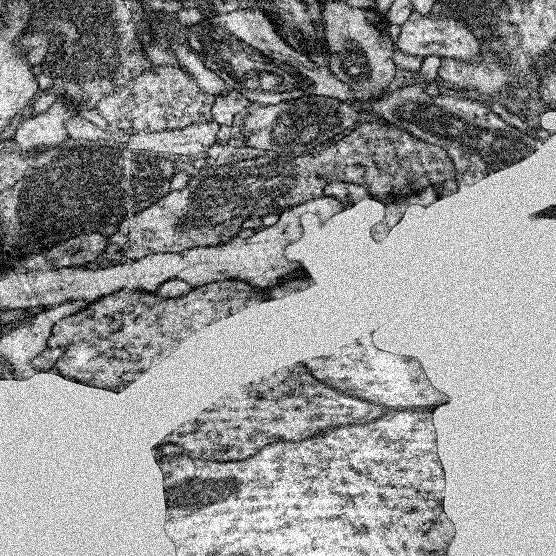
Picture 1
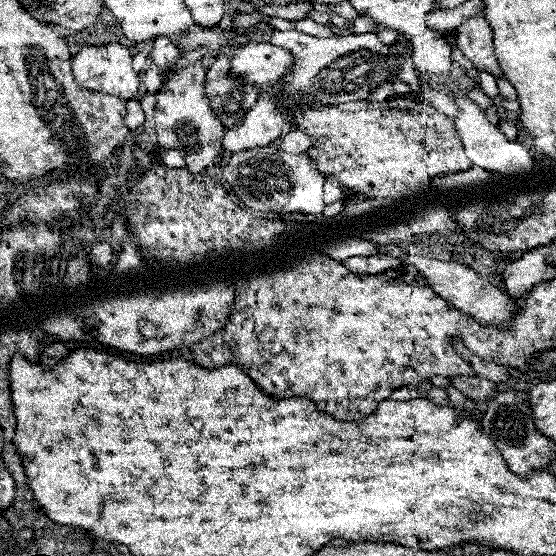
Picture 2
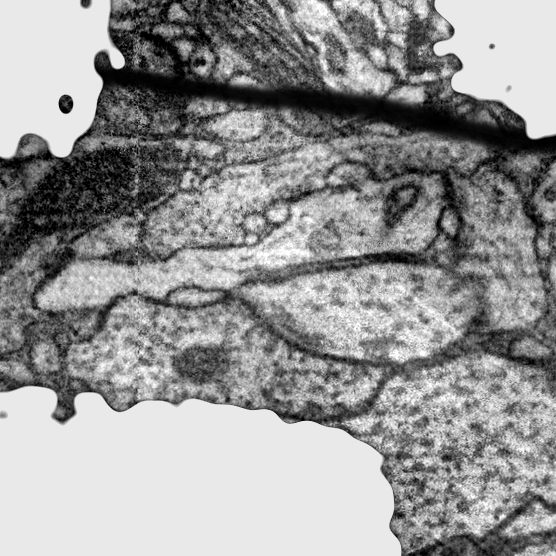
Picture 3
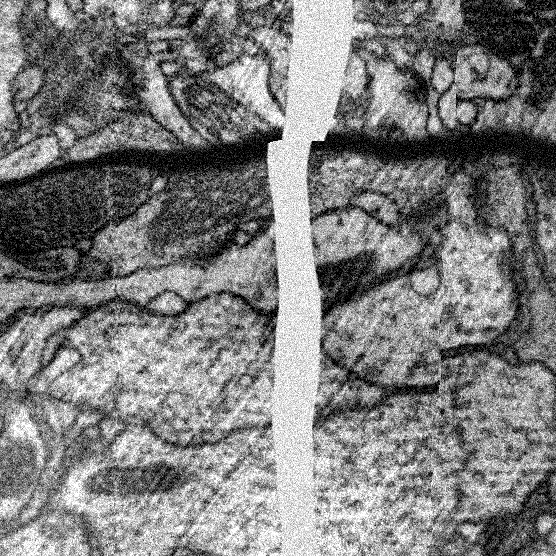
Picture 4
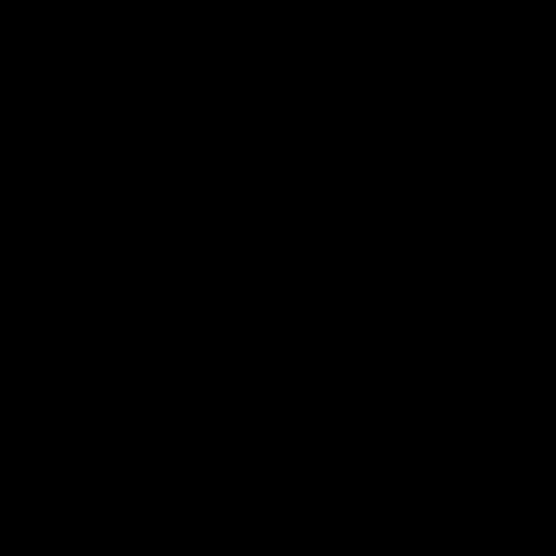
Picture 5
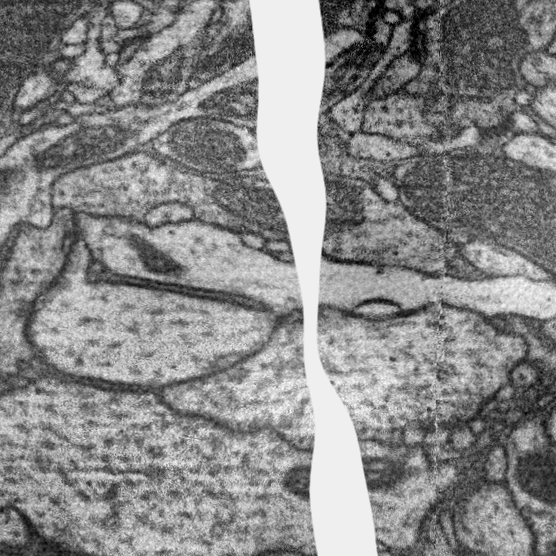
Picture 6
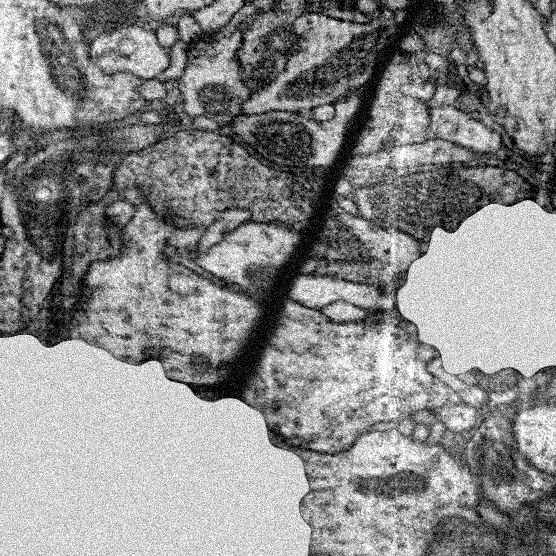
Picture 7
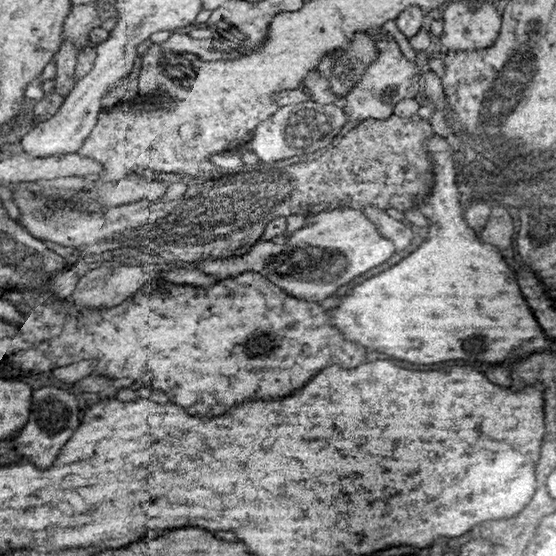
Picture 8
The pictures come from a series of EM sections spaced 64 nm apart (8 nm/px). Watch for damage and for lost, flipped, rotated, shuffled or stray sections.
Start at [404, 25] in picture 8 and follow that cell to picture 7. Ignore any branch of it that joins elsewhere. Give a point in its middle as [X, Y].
[188, 30]

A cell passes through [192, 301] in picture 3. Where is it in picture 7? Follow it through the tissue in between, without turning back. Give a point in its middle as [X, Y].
[342, 312]

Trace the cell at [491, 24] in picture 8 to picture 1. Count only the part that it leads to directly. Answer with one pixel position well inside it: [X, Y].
[426, 36]

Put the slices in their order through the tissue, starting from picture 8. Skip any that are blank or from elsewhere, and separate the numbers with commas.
8, 2, 7, 4, 1, 6, 3

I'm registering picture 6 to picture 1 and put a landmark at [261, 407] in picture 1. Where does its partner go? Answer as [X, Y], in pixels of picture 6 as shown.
[297, 387]

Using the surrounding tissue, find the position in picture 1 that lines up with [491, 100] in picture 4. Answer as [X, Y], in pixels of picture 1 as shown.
[451, 55]

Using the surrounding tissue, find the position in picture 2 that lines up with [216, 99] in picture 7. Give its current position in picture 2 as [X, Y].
[191, 129]

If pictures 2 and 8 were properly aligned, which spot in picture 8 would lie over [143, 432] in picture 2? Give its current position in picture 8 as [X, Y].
[419, 431]

